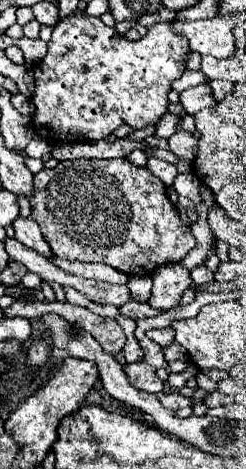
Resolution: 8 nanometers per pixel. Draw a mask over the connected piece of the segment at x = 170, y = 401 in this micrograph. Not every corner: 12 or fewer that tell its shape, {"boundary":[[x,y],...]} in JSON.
{"boundary":[[178,392],[158,394],[162,406],[178,410],[192,406],[190,398]]}

